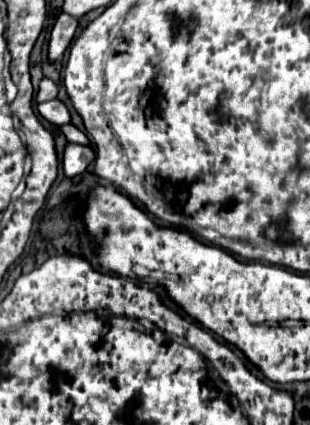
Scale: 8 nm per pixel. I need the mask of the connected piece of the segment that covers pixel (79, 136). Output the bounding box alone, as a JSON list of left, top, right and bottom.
[59,124,89,144]

